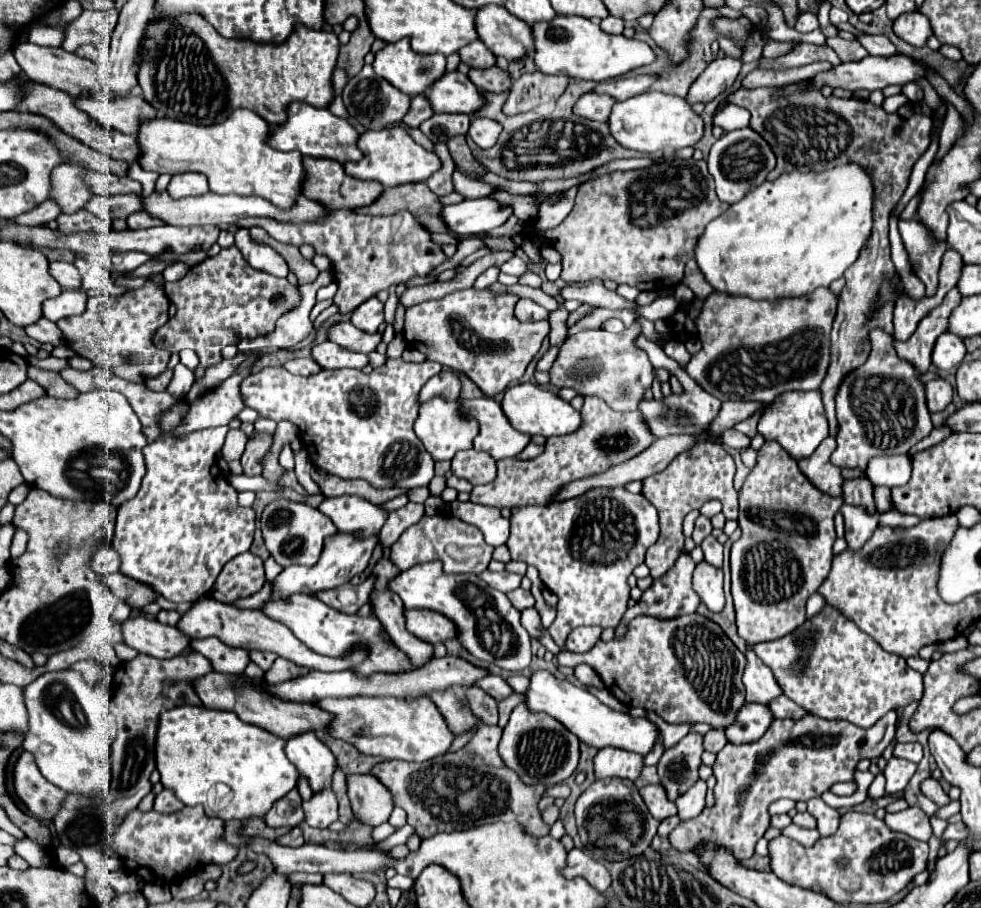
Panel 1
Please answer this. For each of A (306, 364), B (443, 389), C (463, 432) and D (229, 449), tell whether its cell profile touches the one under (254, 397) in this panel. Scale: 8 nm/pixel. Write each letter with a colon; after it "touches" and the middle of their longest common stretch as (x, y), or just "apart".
A: touches (299, 374)
B: touches (425, 383)
C: touches (419, 438)
D: apart

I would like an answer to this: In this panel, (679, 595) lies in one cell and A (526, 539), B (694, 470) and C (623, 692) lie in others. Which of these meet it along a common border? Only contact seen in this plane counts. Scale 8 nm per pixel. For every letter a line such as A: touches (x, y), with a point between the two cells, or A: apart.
A: touches (621, 618)
B: touches (671, 568)
C: touches (655, 617)

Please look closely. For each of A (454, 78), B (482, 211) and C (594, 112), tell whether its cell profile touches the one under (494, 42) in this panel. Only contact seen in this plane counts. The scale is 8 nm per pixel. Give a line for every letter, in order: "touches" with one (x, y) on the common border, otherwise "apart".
A: apart
B: apart
C: apart

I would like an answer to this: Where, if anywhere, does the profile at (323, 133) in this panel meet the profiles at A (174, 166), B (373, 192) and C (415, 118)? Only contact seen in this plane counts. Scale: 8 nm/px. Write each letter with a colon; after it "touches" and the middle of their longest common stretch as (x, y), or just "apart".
A: touches (280, 149)
B: touches (324, 157)
C: apart

